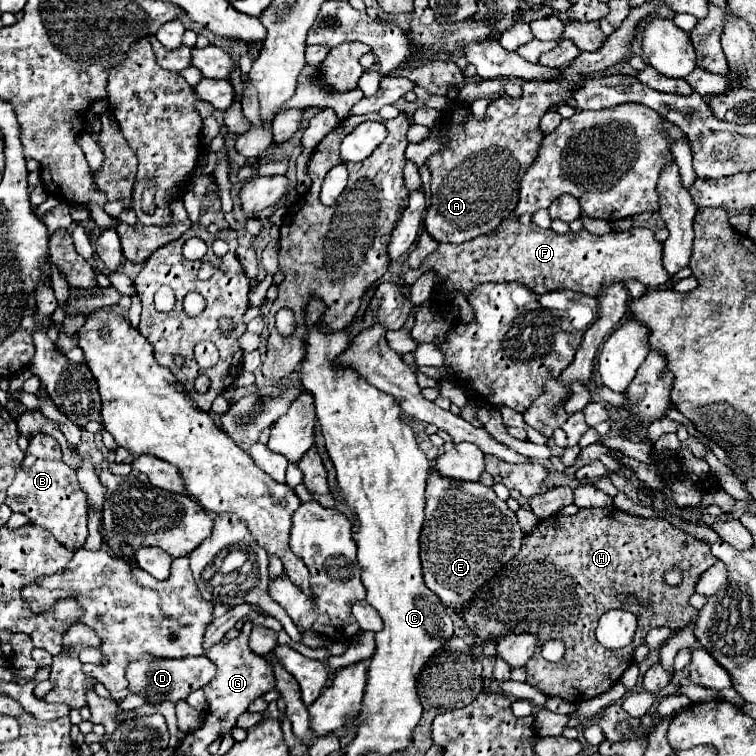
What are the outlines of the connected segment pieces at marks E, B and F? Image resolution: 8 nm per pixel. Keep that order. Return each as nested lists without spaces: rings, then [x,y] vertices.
[[[431,470],[425,490],[425,522],[419,536],[419,556],[425,584],[451,610],[457,612],[461,606],[469,604],[465,600],[473,600],[481,584],[519,552],[523,537],[515,512],[507,502],[495,496],[493,488],[481,482],[447,478]]]
[[[33,434],[29,438],[29,448],[15,480],[7,488],[5,504],[13,512],[21,512],[31,524],[47,528],[57,542],[61,542],[71,552],[79,550],[87,540],[87,496],[77,482],[75,470],[71,470],[61,460],[61,448],[57,440],[49,434]]]
[[[511,214],[505,222],[501,222],[495,230],[491,230],[485,236],[477,236],[469,242],[463,244],[439,244],[439,248],[429,254],[423,264],[413,270],[405,270],[403,280],[405,284],[413,286],[419,276],[425,272],[437,274],[437,286],[435,292],[439,294],[437,300],[449,300],[453,298],[453,292],[465,292],[469,294],[477,284],[487,284],[487,282],[517,282],[521,286],[527,286],[533,294],[545,294],[553,290],[577,290],[587,296],[597,296],[603,286],[615,284],[615,282],[625,282],[625,280],[639,280],[641,284],[649,288],[659,288],[665,282],[669,282],[669,274],[663,268],[661,262],[663,256],[663,244],[655,240],[653,232],[647,228],[631,228],[627,232],[609,232],[605,236],[593,236],[585,228],[581,232],[567,232],[567,234],[557,234],[551,228],[543,230],[537,224],[521,224],[515,214]]]

